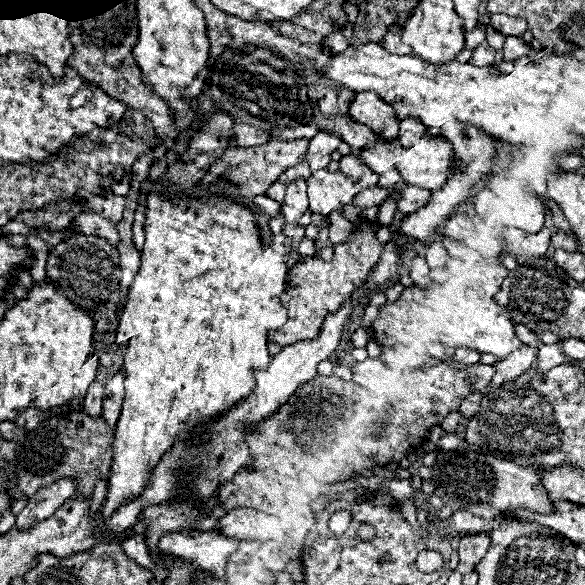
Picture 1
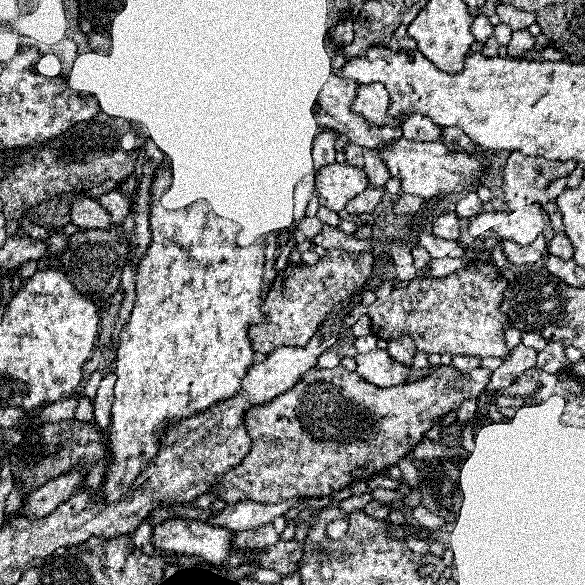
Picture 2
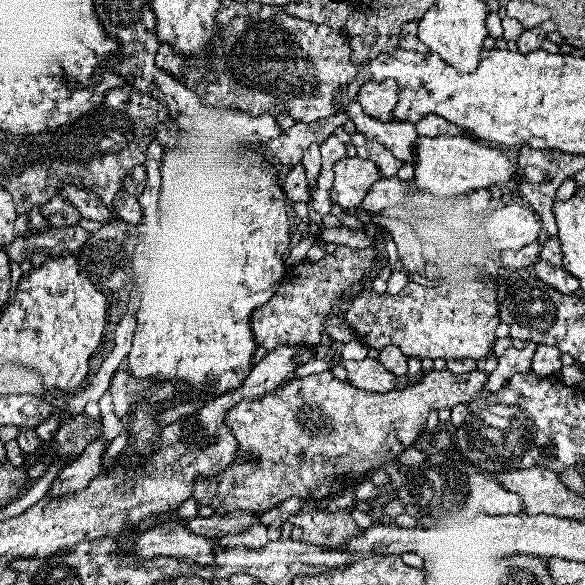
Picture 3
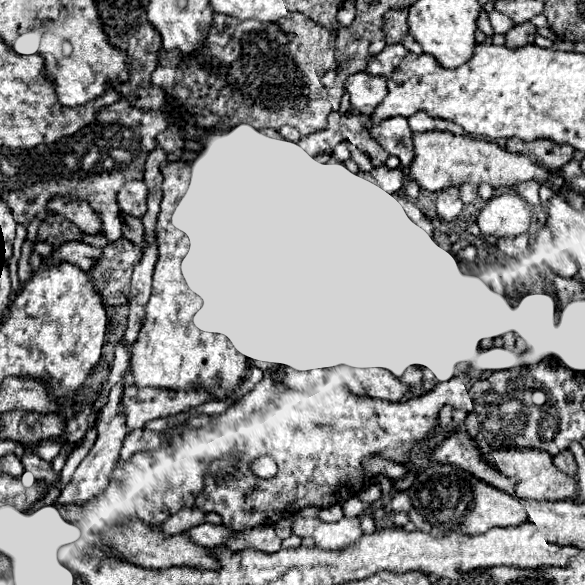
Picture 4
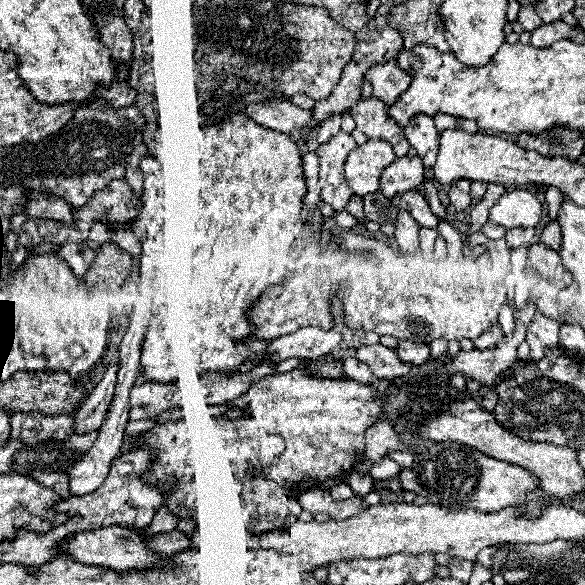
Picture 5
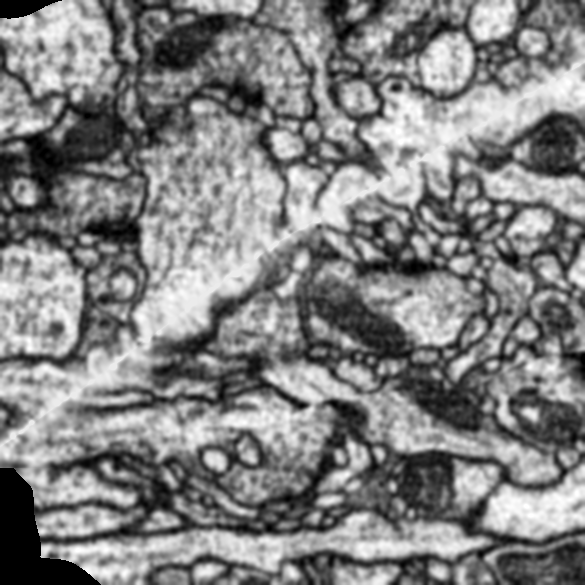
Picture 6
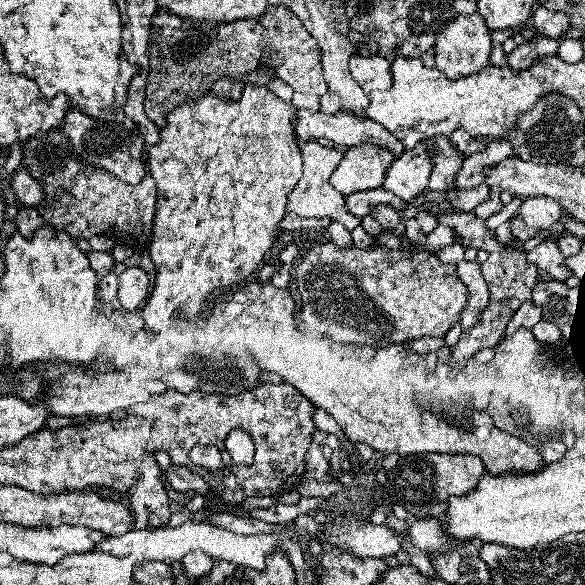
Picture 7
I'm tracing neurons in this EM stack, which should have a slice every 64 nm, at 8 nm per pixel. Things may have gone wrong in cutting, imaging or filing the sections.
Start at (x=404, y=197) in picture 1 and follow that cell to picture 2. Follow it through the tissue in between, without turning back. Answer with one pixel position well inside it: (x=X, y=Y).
(x=407, y=204)

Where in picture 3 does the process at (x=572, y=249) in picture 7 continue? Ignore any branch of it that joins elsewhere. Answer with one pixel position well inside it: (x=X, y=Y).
(x=552, y=253)

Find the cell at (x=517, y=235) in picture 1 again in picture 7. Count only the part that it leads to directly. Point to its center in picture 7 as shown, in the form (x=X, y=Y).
(x=521, y=233)

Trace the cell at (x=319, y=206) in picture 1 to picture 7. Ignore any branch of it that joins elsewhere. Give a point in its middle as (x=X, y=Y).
(x=364, y=168)

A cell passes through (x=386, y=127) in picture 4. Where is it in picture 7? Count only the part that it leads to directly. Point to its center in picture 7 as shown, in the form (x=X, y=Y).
(x=447, y=161)

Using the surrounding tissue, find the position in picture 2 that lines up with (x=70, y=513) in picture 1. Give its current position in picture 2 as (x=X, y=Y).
(x=58, y=518)

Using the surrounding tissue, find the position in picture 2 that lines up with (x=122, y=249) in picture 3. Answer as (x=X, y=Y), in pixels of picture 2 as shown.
(x=113, y=256)

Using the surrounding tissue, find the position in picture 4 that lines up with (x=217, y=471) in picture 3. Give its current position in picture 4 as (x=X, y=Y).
(x=230, y=480)

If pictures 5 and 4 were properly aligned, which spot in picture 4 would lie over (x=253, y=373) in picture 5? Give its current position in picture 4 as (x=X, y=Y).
(x=240, y=405)

